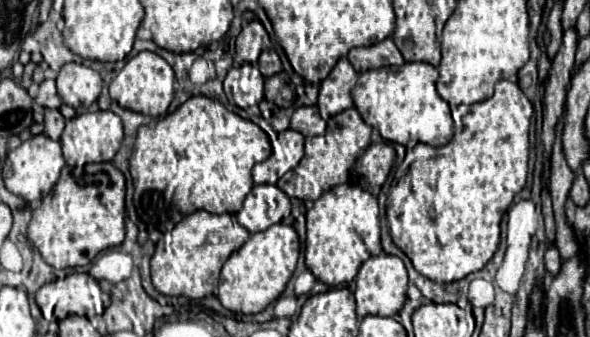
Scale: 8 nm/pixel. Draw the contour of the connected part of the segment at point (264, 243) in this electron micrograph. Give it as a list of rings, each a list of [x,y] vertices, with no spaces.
[[[274,224],[264,232],[250,234],[240,250],[230,254],[220,272],[218,300],[224,308],[236,314],[258,314],[270,302],[274,302],[286,288],[286,282],[294,274],[300,256],[300,240],[292,226]]]

